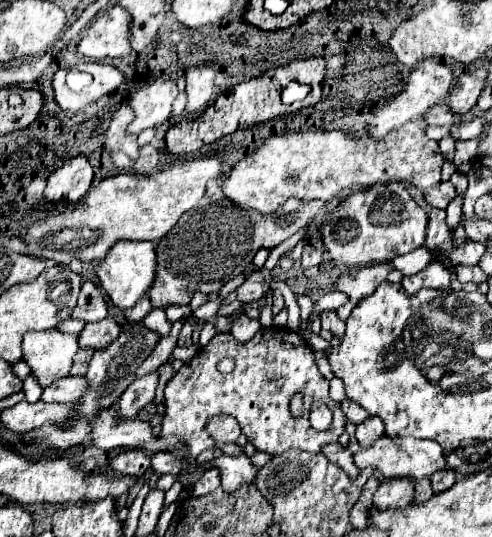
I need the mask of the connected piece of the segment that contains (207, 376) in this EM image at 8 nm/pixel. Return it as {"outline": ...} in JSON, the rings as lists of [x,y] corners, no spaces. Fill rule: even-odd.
{"outline":[[[262,328],[248,342],[236,342],[232,334],[216,334],[190,362],[186,362],[174,378],[164,388],[166,414],[162,420],[160,438],[176,436],[184,442],[180,450],[160,450],[152,456],[152,470],[158,474],[178,476],[186,466],[190,466],[200,452],[214,446],[214,440],[204,430],[208,416],[230,414],[238,420],[242,434],[260,452],[284,454],[290,448],[306,450],[318,454],[322,446],[338,442],[346,432],[346,416],[340,406],[328,396],[328,380],[320,374],[314,362],[314,350],[306,344],[302,334],[292,330]],[[222,358],[234,358],[236,368],[230,374],[220,374],[216,370]],[[292,394],[304,394],[304,412],[300,418],[292,418],[288,412],[288,402]],[[320,400],[332,410],[332,424],[328,430],[320,432],[310,426],[310,408]]]}

